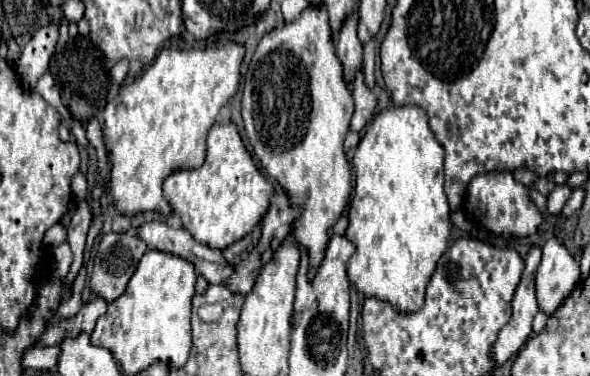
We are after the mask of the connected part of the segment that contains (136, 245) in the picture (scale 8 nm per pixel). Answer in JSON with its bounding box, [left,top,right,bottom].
[90,233,148,303]

